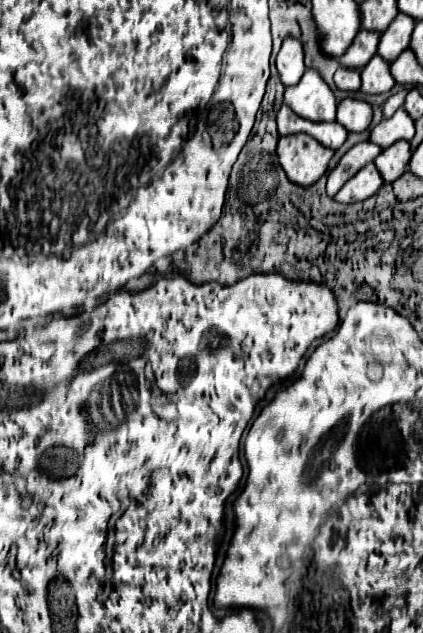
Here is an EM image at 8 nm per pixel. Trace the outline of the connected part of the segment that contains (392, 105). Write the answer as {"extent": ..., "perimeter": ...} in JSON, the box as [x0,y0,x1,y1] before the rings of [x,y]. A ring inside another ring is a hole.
{"extent":[383,89,407,119],"perimeter":[[[401,89],[401,91],[397,91],[397,93],[393,93],[385,103],[383,103],[383,117],[385,119],[389,119],[397,109],[401,109],[403,107],[403,101],[405,101],[405,95],[407,95],[407,89]]]}

